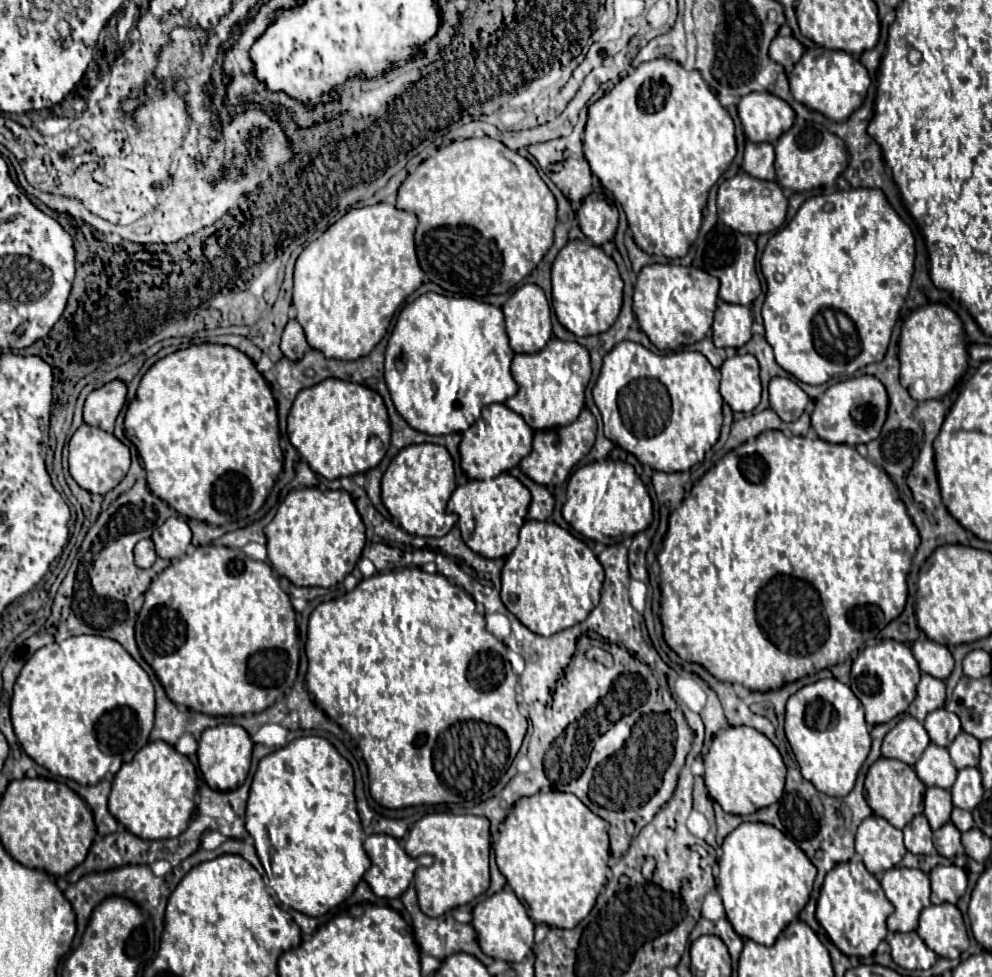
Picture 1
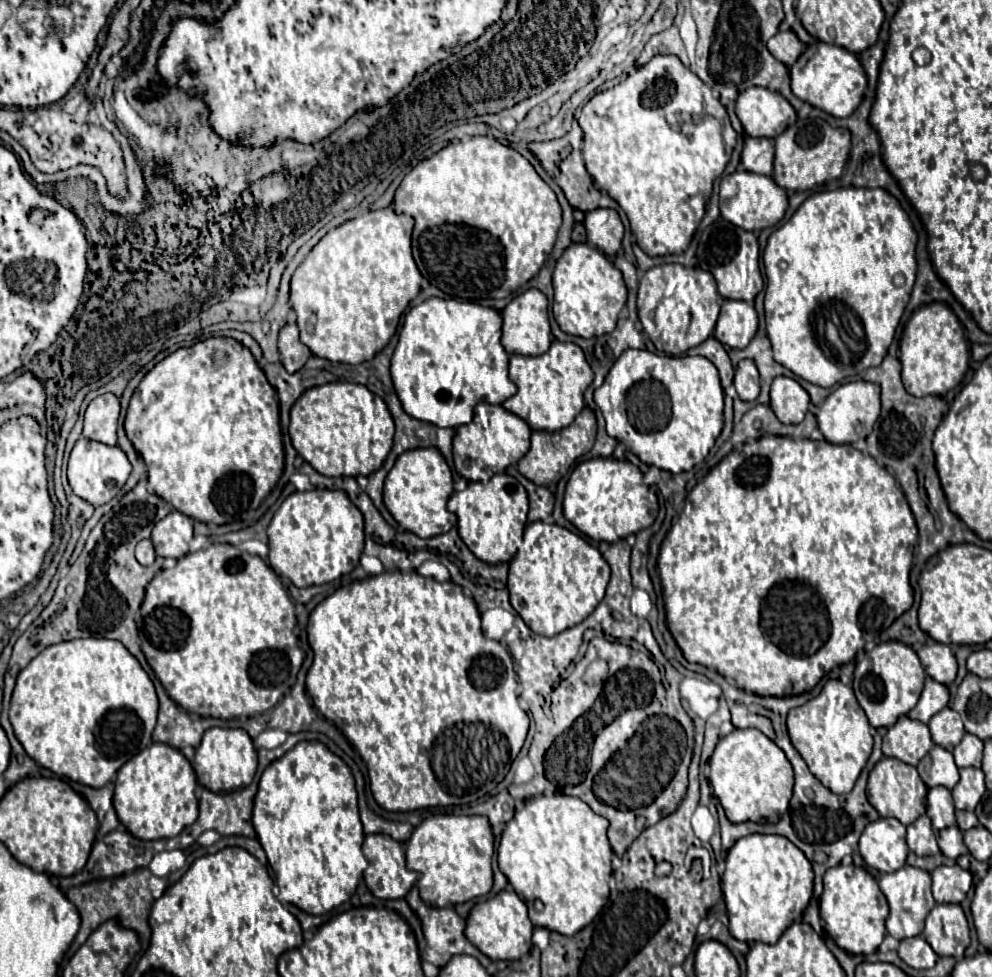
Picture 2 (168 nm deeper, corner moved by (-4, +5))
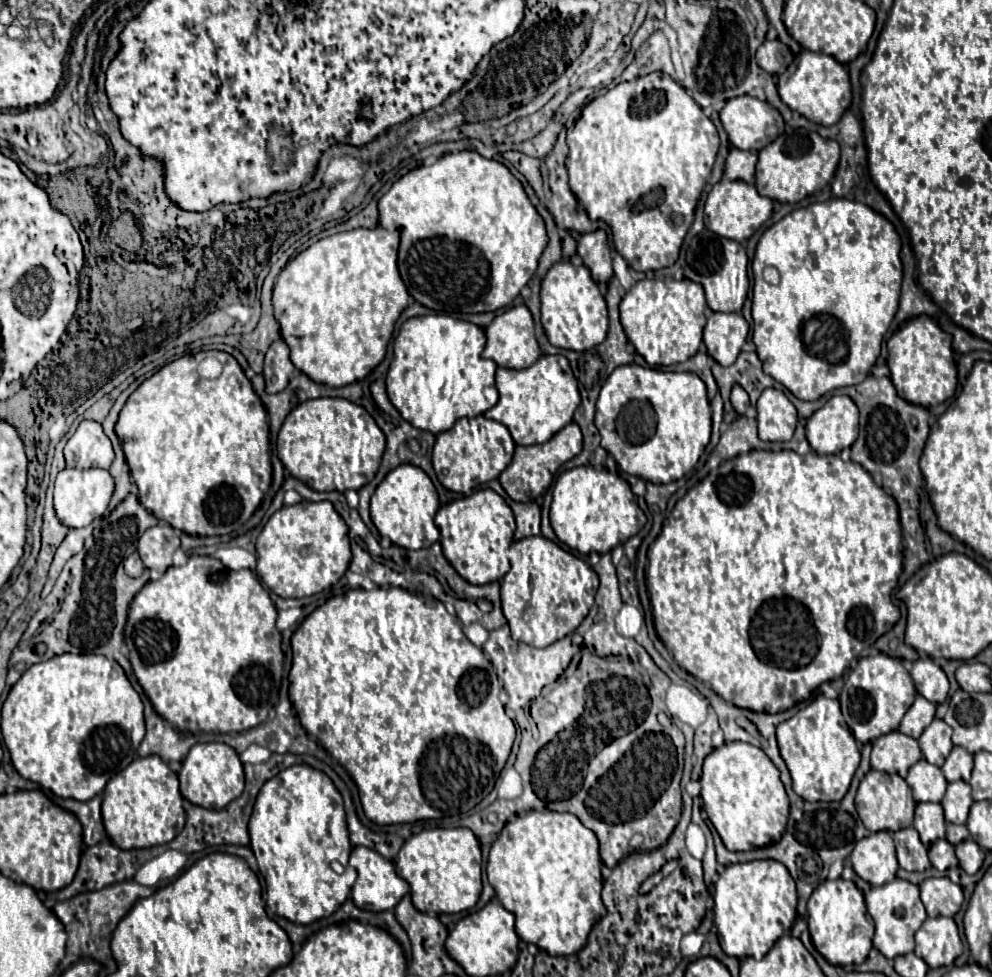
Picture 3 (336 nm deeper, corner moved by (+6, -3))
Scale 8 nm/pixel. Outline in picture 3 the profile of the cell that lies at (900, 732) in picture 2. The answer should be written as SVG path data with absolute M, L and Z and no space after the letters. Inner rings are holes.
M898 730L884 734L872 742L872 768L906 778L908 768L922 758L918 740Z

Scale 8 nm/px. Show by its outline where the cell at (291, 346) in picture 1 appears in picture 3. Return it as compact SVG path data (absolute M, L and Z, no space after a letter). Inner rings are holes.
M280 338L280 340L272 342L268 352L266 352L266 362L264 362L266 390L270 394L284 390L288 386L288 380L290 380L292 372L294 372L294 364L290 360L290 348Z

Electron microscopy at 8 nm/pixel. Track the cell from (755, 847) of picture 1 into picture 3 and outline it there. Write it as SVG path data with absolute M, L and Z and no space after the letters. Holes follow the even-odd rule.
M750 860L740 864L728 864L726 870L720 874L718 882L714 884L714 924L718 928L720 946L728 956L736 958L756 958L762 960L766 952L774 946L774 942L786 934L796 918L796 882L788 874L788 868L776 860Z

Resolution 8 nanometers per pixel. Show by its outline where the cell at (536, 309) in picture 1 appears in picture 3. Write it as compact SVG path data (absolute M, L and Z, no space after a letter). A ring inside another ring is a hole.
M524 304L512 306L508 310L504 310L502 314L498 314L490 322L490 326L486 326L484 332L486 332L488 342L486 342L482 356L494 360L498 366L520 370L520 368L532 366L540 358L540 346L538 346L538 340L534 336L534 320L532 320L528 306L524 306Z

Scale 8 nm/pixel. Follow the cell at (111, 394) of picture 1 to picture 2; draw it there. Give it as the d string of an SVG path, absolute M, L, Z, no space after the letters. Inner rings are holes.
M102 394L90 402L84 416L82 436L86 440L102 442L106 446L116 446L116 422L120 406L114 394Z

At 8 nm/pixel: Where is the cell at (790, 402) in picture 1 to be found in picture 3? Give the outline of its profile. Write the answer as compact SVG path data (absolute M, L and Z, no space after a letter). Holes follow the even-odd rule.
M766 388L756 404L758 434L762 440L788 442L796 428L796 408L782 390Z

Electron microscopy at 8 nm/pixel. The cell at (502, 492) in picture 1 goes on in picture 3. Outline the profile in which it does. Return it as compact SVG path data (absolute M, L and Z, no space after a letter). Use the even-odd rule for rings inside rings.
M492 488L476 490L474 494L463 496L442 505L434 517L440 528L440 542L444 556L456 568L456 572L472 584L488 584L502 580L510 570L508 548L514 536L514 514L506 500L498 496Z

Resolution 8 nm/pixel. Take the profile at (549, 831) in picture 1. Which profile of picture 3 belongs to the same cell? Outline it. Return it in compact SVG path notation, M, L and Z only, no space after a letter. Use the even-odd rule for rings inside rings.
M532 810L508 822L494 840L488 856L488 882L496 890L502 906L516 916L516 934L552 956L568 956L578 952L588 938L590 928L606 914L600 900L602 892L602 858L598 854L598 838L574 814Z

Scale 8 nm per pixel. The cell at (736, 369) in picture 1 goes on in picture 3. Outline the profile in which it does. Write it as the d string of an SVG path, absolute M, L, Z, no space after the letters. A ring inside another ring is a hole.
M734 386L734 388L732 388L730 402L732 402L732 406L734 406L734 410L736 410L738 414L744 414L746 408L748 408L748 404L750 404L748 394L746 394L746 390L744 390L742 386Z

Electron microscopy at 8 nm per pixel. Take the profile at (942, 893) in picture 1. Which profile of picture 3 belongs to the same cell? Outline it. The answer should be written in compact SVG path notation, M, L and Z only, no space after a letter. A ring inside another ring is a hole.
M928 878L920 884L920 896L930 918L934 916L954 916L962 902L964 894L958 884L950 878Z

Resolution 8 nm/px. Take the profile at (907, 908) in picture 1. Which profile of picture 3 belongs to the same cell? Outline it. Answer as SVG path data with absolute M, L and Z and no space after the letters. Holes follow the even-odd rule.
M894 878L884 886L872 888L872 892L866 894L866 906L868 906L868 914L874 918L876 924L874 948L878 948L888 960L914 950L914 934L926 920L926 910L922 906L916 884L902 878Z

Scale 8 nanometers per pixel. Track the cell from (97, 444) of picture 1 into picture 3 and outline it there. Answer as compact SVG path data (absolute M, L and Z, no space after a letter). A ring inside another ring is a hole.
M64 468L56 476L54 486L54 508L62 524L68 528L82 528L88 526L94 518L102 516L108 508L110 496L114 492L112 474L108 470L76 470L76 468Z

